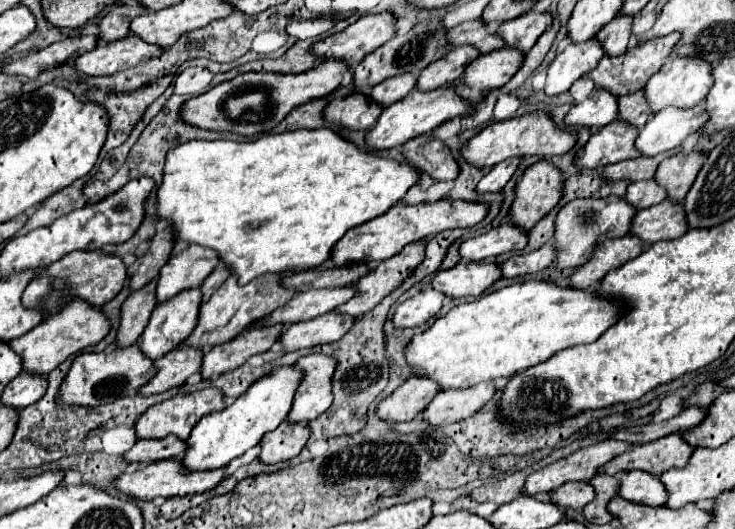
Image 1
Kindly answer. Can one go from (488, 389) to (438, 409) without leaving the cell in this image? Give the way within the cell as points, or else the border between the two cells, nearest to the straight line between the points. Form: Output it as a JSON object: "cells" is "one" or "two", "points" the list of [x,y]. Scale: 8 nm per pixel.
{"cells":"one","points":[[463,397]]}

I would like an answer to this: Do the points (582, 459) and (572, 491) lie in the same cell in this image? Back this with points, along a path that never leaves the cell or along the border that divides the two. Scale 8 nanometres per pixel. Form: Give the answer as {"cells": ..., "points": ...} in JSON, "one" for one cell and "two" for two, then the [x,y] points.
{"cells":"two","points":[[546,495],[551,490],[555,490],[555,488],[561,486],[561,484],[565,484],[565,482],[588,481]]}

